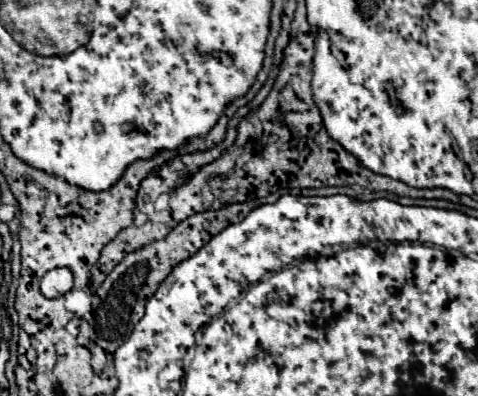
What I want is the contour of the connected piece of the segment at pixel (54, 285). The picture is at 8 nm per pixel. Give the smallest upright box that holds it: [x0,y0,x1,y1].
[41,268,73,298]

